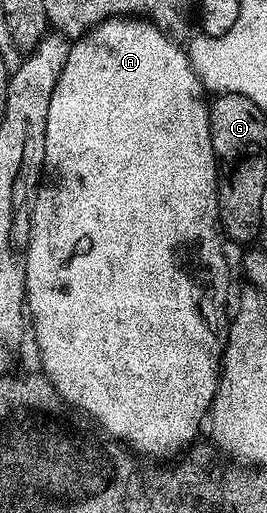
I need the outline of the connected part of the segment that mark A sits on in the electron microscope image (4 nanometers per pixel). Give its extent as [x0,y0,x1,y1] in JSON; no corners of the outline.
[23,17,230,461]

